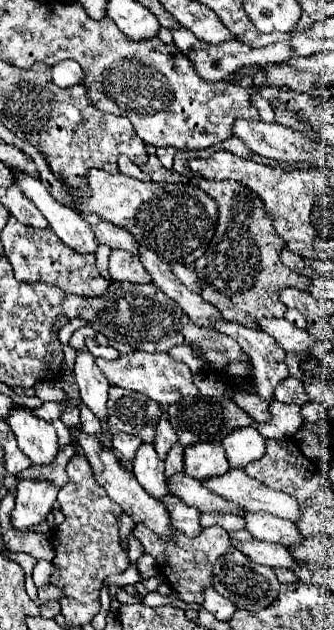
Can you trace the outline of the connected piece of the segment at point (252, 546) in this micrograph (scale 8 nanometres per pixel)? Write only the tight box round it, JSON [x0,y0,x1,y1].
[231,539,297,567]

